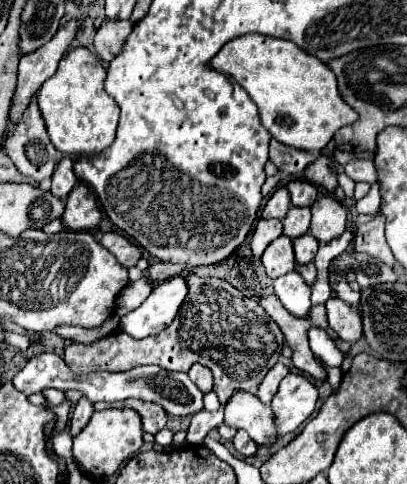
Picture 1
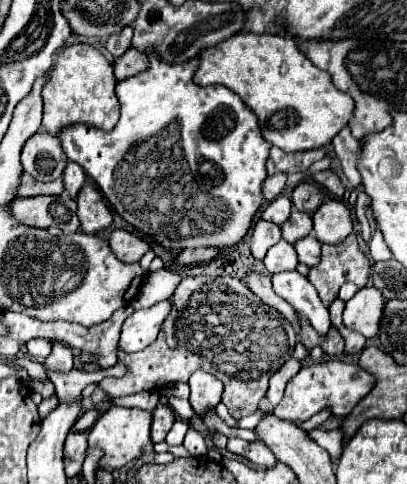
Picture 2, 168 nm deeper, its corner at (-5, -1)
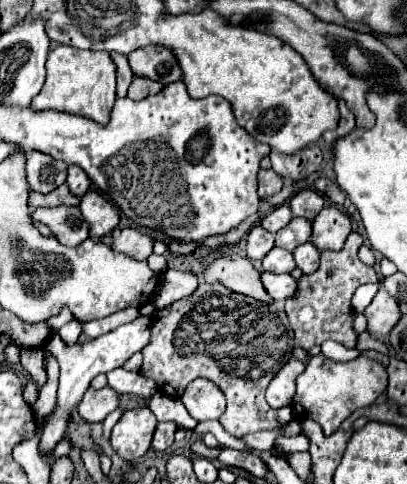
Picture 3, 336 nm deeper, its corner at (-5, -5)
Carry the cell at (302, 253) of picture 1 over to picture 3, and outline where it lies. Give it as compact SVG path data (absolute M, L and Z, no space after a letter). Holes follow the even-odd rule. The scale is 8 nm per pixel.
M306 242L306 244L298 246L292 254L294 254L296 266L298 266L304 274L312 274L314 270L318 270L320 252L318 252L318 248L316 248L312 242Z

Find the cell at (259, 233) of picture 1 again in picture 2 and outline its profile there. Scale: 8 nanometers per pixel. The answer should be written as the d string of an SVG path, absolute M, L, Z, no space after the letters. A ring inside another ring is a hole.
M258 220L254 224L252 238L250 238L250 252L252 252L252 256L256 260L262 260L266 256L268 248L272 248L280 238L282 238L280 236L280 226L264 222L264 220Z

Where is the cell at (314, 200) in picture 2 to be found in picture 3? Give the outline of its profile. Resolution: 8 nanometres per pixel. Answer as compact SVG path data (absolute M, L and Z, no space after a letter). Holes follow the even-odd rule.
M302 190L290 200L290 208L294 216L302 216L308 220L314 220L318 212L324 208L324 198L314 190Z

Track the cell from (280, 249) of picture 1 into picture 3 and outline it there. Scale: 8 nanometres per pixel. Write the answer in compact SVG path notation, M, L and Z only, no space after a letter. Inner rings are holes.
M272 248L262 260L262 268L266 272L280 274L280 272L292 272L296 268L296 264L294 264L292 252L282 250L282 248Z

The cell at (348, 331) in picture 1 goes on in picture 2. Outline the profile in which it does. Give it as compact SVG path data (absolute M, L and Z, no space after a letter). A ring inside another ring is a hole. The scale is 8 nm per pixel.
M364 286L352 300L346 302L344 324L350 330L360 332L364 338L372 338L378 334L384 304L386 300L378 288Z

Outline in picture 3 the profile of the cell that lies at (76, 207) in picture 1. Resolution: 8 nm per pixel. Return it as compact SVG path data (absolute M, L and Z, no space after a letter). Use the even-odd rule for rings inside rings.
M90 188L82 196L80 210L82 210L84 220L88 222L92 238L102 238L102 236L110 234L116 228L118 220L120 220L120 212L110 204L110 200L106 200L94 188Z

